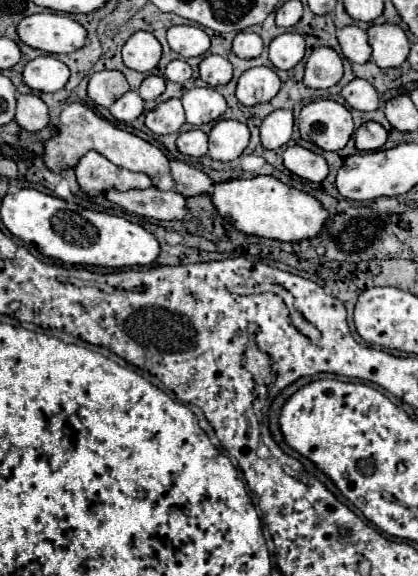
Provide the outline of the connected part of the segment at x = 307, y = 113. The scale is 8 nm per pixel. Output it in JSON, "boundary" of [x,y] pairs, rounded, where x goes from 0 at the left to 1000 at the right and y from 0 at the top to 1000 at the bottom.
{"boundary":[[[754,174],[715,198],[720,240],[773,260],[816,260],[844,233],[840,194],[797,174]]]}

